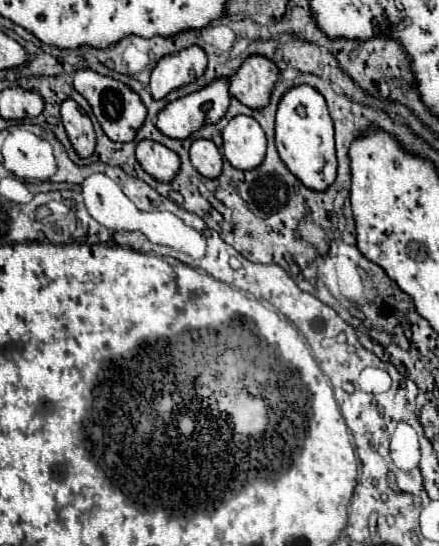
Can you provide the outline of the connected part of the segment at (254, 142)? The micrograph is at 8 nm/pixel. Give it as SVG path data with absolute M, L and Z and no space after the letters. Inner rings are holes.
M234 116L224 132L224 158L238 170L258 168L266 154L266 136L260 124L250 116Z

